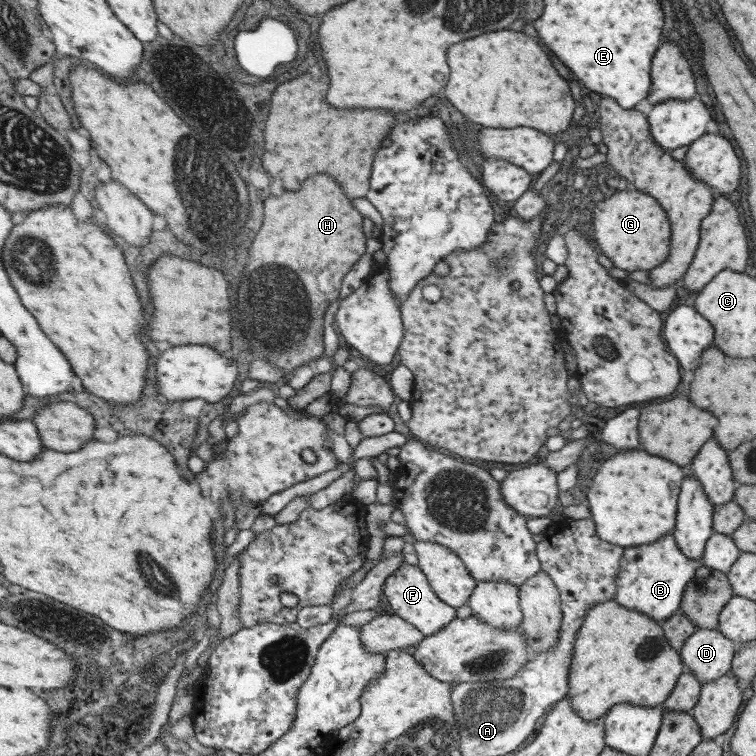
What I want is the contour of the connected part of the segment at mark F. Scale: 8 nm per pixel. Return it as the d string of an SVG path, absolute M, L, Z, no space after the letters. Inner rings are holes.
M406 563L401 566L398 572L393 572L385 584L385 594L395 612L404 620L415 624L427 637L437 635L458 618L457 608L438 596L429 576L419 565Z

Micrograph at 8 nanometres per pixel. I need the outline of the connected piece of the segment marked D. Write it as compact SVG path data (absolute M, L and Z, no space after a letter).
M698 628L679 650L686 670L691 672L701 684L716 680L730 672L735 652L736 643L726 638L718 628Z

